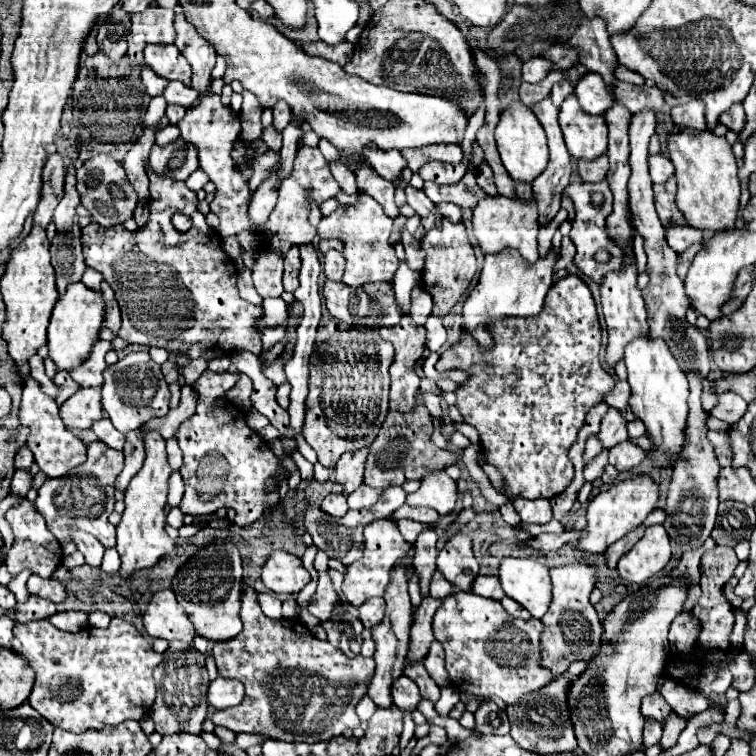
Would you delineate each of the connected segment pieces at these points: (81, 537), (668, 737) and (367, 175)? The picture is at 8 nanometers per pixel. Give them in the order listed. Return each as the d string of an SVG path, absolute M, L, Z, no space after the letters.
M70 528L70 536L72 536L72 542L76 544L76 548L84 554L86 558L86 564L90 566L100 566L102 562L102 554L104 554L104 546L88 532L82 532L78 528Z
M672 714L672 716L668 718L668 722L664 724L664 734L662 734L662 740L660 740L662 748L674 746L676 740L678 740L678 736L680 736L680 732L682 732L684 728L686 728L686 720L680 718L678 714Z
M364 162L356 164L354 176L356 176L356 184L358 184L360 192L376 198L384 206L388 216L392 216L392 218L398 216L398 208L394 204L396 186L393 183L380 177L370 165L364 165Z

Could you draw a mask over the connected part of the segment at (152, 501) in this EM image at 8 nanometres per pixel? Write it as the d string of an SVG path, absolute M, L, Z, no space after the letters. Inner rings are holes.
M144 430L144 450L146 460L140 472L130 480L130 486L124 496L124 514L120 524L116 526L116 550L120 554L122 566L120 574L128 578L134 570L150 568L154 566L162 556L170 554L174 550L174 540L166 534L166 504L168 504L168 478L172 474L172 468L168 464L166 454L166 442L160 436L158 430Z

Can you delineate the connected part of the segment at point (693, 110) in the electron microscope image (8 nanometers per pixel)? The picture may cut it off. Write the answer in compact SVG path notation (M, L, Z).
M696 98L694 106L674 106L672 108L672 120L678 124L678 128L694 128L694 130L706 130L706 116L704 116L704 102Z

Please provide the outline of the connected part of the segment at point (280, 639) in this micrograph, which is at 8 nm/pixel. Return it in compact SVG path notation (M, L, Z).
M266 616L266 622L244 620L244 630L226 642L212 642L212 654L222 678L236 678L244 684L246 696L240 706L228 710L216 710L212 722L224 726L232 732L258 732L278 740L304 740L316 742L316 738L330 738L332 734L344 734L348 728L354 730L360 720L354 712L360 698L366 694L368 682L372 680L374 662L372 658L344 656L336 646L326 640L318 640L306 626L296 620L278 620L274 626L272 618Z

